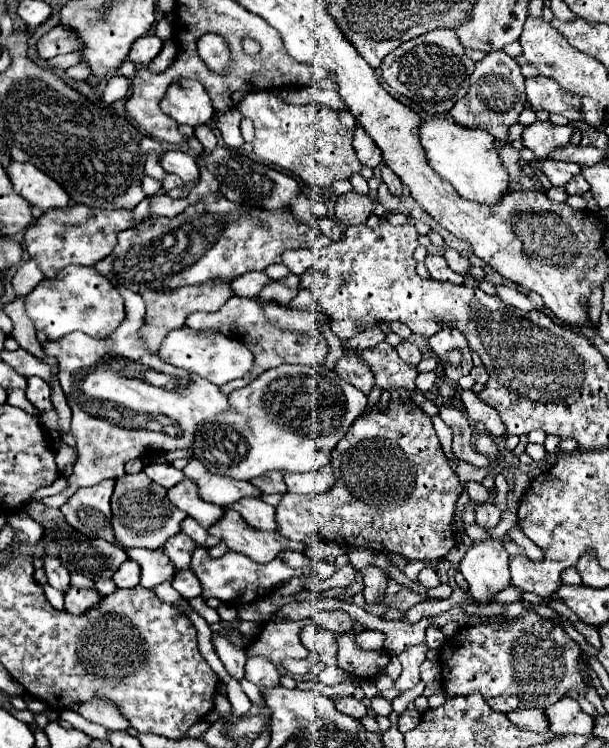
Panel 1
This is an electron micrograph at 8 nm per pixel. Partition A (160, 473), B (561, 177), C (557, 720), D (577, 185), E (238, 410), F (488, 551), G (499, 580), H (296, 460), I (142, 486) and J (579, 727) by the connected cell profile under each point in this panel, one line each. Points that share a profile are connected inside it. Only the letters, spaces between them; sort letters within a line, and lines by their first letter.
A
B
C J
D
E H
F G
I

